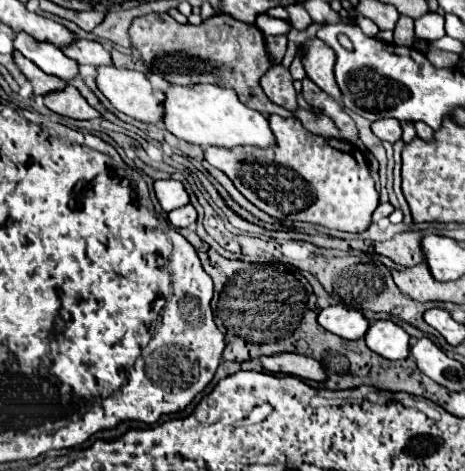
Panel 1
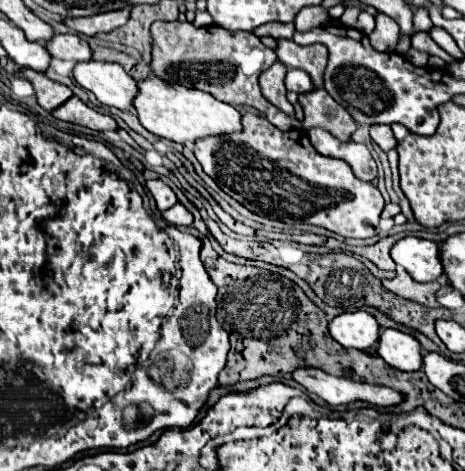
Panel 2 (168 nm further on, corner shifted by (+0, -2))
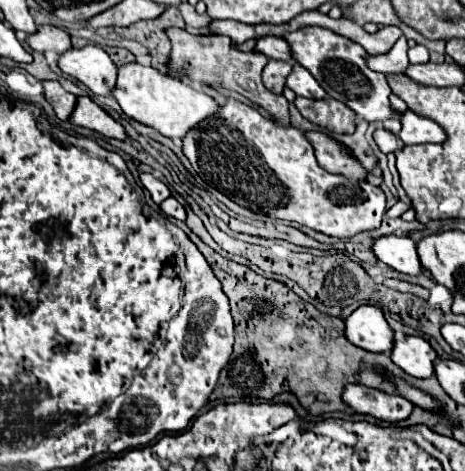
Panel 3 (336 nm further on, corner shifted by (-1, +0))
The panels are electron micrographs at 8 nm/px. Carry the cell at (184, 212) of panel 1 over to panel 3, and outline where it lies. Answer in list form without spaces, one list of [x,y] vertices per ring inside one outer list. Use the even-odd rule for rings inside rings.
[[[167,197],[163,203],[161,203],[161,211],[169,217],[175,217],[179,221],[185,221],[185,209],[177,203],[175,197]]]

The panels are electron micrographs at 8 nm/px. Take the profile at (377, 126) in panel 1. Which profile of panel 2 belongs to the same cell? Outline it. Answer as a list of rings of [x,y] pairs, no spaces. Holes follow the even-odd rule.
[[[372,125],[370,127],[370,137],[372,137],[372,141],[376,143],[376,145],[380,145],[380,149],[384,149],[384,151],[390,151],[390,149],[394,149],[396,147],[396,137],[394,137],[394,133],[392,133],[392,129],[390,129],[390,125]]]

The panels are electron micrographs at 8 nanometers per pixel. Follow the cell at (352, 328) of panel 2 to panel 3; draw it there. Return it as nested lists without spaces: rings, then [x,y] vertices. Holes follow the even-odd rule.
[[[361,305],[345,319],[345,333],[351,343],[365,351],[389,353],[393,349],[393,331],[385,321],[381,307]]]

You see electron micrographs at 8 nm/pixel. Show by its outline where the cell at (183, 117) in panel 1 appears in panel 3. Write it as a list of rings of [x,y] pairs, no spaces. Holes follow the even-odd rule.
[[[125,63],[117,67],[117,81],[113,87],[113,99],[119,103],[123,113],[143,125],[157,129],[161,135],[171,139],[181,139],[191,127],[209,115],[217,113],[217,101],[209,95],[195,91],[193,87],[181,83],[175,77],[163,75],[153,67],[139,63]]]

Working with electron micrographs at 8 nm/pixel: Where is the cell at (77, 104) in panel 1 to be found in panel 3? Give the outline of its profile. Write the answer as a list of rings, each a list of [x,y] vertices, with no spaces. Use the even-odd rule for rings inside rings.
[[[79,97],[77,99],[77,107],[75,107],[73,115],[71,115],[71,123],[79,125],[79,127],[93,129],[93,131],[97,131],[97,133],[101,133],[105,137],[111,137],[111,139],[119,139],[119,141],[129,139],[123,125],[117,123],[113,117],[109,117],[109,113],[105,113],[89,97]]]

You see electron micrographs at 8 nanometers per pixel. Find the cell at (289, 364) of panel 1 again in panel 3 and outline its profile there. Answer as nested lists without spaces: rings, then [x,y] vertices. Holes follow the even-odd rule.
[[[347,385],[343,391],[343,401],[351,405],[357,413],[371,415],[387,423],[405,421],[413,411],[413,405],[407,399],[387,395],[377,389],[367,389],[363,385]]]

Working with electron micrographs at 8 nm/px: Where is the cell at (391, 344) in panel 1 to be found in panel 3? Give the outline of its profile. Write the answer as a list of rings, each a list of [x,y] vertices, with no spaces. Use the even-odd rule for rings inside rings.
[[[403,335],[395,339],[395,349],[391,351],[391,359],[407,375],[427,379],[433,375],[433,363],[437,359],[437,353],[423,337]]]

